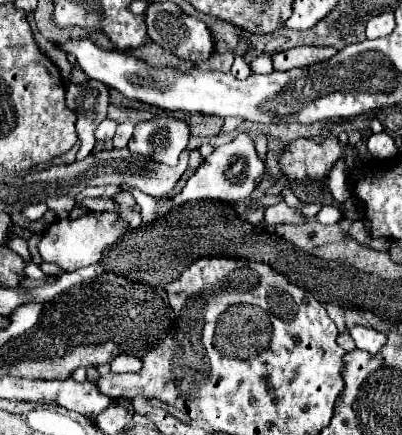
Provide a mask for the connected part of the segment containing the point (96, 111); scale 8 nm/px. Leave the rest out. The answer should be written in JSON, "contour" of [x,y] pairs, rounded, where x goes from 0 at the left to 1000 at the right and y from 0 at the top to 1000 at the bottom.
{"contour":[[[231,179],[206,193],[172,193],[167,244],[192,257],[192,313],[201,326],[192,345],[192,368],[206,368],[216,354],[226,354],[236,336],[236,294],[266,271],[271,202]]]}

